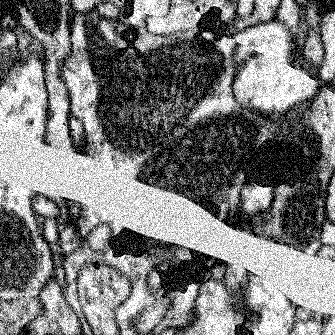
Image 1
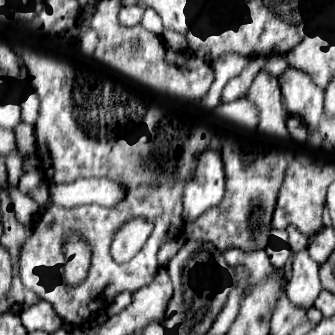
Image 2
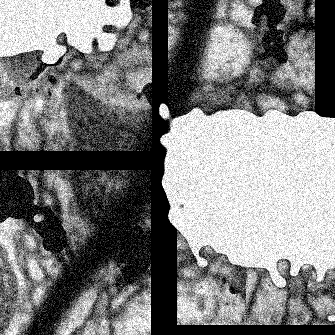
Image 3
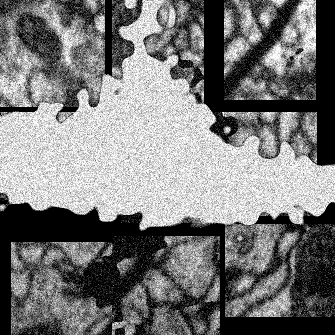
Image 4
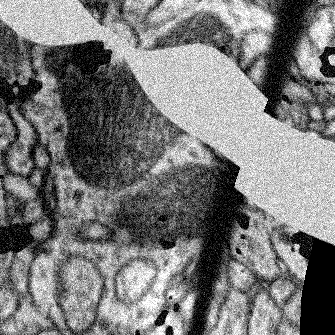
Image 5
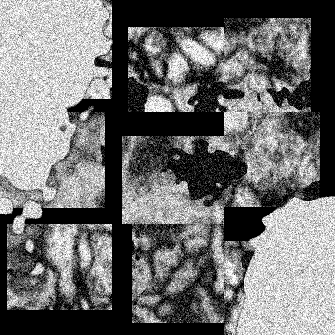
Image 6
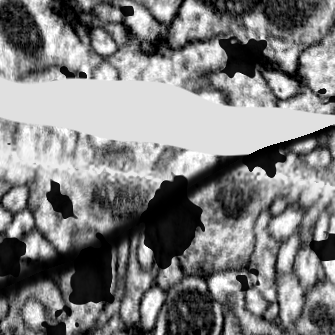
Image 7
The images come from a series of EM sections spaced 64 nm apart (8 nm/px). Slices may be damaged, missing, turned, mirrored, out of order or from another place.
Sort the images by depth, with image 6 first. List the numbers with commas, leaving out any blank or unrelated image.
6, 7, 4, 2, 5, 1, 3

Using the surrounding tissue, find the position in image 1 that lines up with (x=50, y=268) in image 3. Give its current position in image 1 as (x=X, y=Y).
(x=67, y=233)

